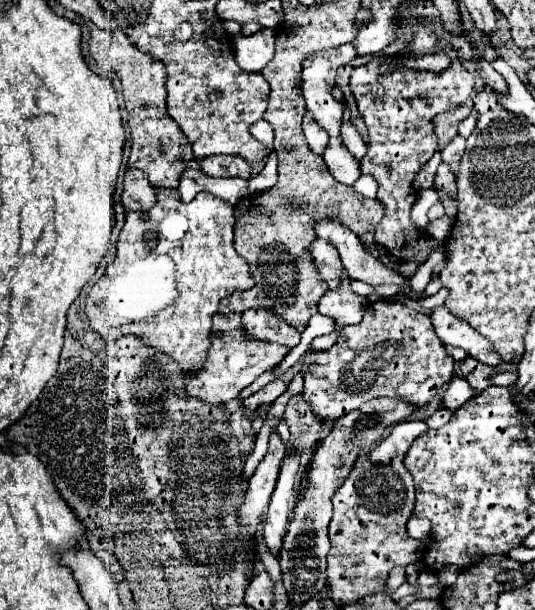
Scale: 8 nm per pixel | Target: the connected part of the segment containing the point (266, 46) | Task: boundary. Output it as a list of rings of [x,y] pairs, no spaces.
[[[262,28],[252,36],[234,36],[234,58],[246,72],[260,72],[275,53],[275,30]]]

